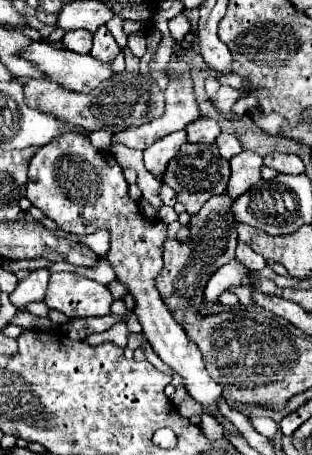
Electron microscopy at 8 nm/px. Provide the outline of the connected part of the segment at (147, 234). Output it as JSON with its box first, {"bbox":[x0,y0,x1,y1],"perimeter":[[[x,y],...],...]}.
{"bbox":[25,133,221,413],"perimeter":[[[65,133],[65,139],[59,137],[37,149],[33,161],[29,163],[25,197],[67,233],[89,235],[97,229],[107,229],[111,233],[111,247],[105,259],[111,263],[117,279],[133,295],[133,313],[143,327],[145,339],[151,343],[153,351],[183,377],[191,397],[195,397],[205,411],[217,413],[215,399],[221,397],[221,385],[209,377],[197,345],[173,319],[155,287],[155,277],[163,269],[167,225],[163,221],[149,221],[143,213],[139,213],[139,205],[129,197],[127,189],[129,185],[115,157],[101,155],[101,151],[91,145],[89,137],[81,133]]]}

